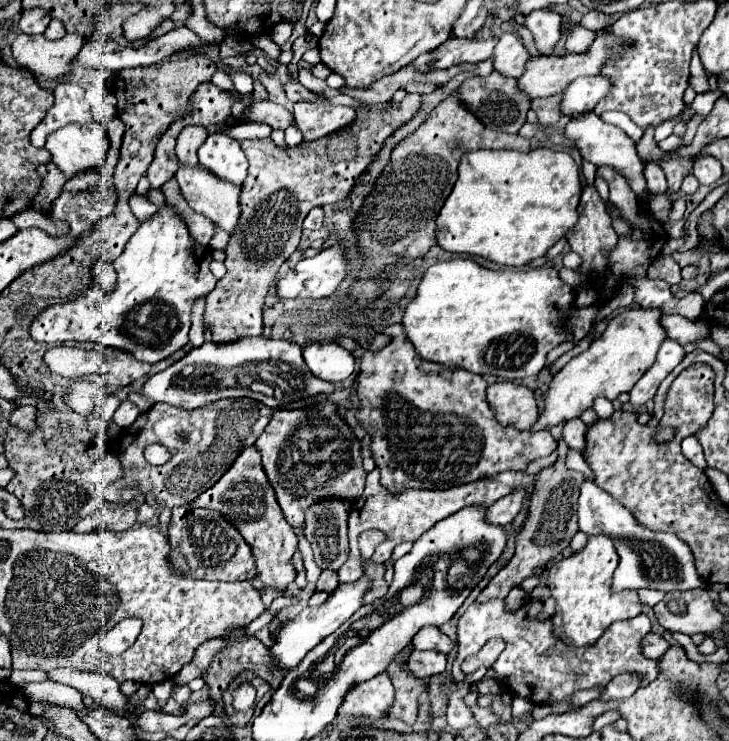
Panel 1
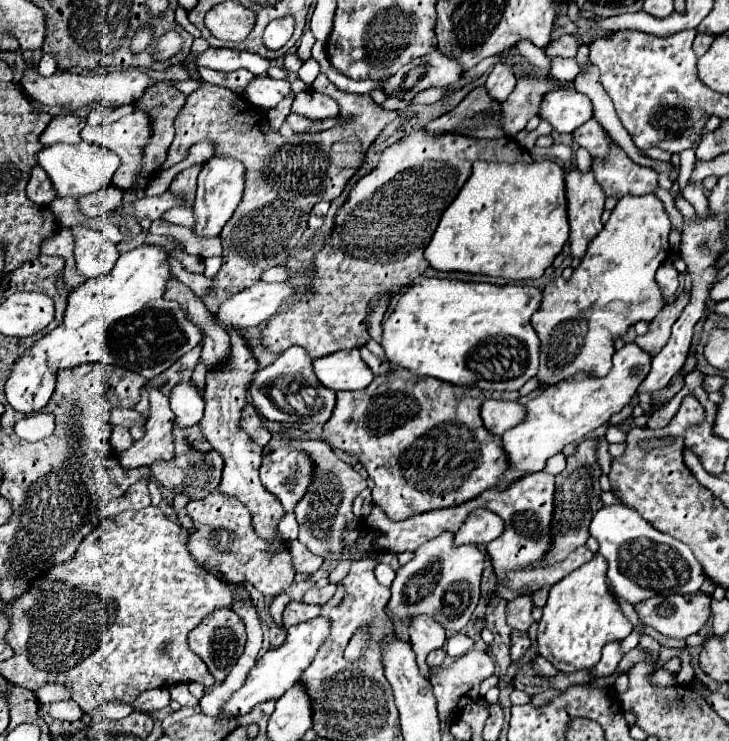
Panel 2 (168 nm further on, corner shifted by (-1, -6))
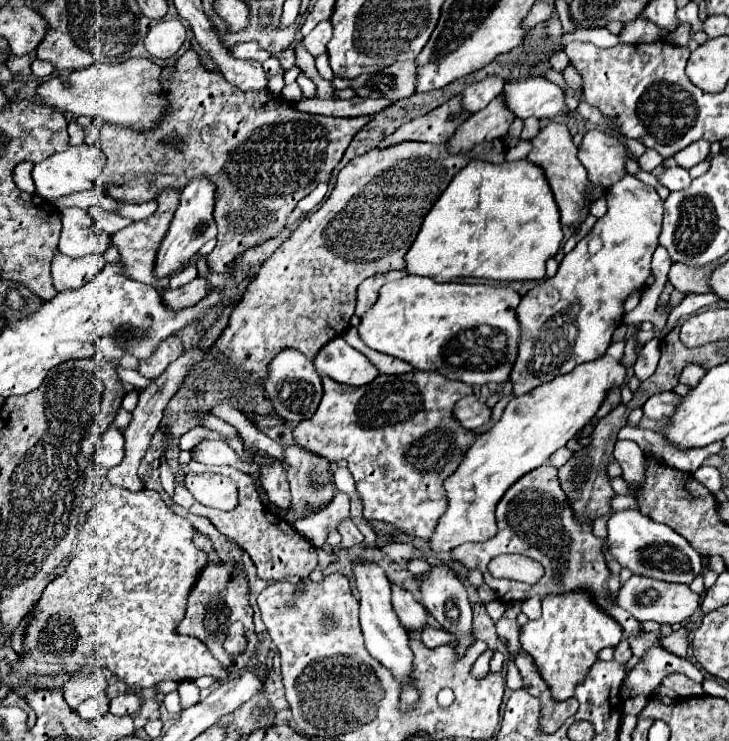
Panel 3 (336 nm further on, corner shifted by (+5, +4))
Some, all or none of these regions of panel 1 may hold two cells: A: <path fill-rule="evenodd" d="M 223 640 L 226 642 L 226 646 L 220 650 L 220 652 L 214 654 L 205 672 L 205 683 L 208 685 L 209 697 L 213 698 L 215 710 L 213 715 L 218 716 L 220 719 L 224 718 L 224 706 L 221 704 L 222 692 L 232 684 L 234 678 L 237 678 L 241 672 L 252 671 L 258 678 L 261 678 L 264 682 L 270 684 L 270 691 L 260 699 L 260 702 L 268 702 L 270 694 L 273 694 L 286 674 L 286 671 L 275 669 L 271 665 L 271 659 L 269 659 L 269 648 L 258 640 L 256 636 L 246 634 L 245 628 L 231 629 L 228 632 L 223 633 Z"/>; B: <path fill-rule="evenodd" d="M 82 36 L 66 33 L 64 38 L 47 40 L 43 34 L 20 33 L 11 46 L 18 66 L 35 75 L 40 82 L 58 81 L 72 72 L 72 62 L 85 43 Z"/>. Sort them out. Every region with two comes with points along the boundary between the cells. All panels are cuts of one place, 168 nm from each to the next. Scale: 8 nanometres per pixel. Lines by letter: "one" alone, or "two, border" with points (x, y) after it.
A: one
B: one

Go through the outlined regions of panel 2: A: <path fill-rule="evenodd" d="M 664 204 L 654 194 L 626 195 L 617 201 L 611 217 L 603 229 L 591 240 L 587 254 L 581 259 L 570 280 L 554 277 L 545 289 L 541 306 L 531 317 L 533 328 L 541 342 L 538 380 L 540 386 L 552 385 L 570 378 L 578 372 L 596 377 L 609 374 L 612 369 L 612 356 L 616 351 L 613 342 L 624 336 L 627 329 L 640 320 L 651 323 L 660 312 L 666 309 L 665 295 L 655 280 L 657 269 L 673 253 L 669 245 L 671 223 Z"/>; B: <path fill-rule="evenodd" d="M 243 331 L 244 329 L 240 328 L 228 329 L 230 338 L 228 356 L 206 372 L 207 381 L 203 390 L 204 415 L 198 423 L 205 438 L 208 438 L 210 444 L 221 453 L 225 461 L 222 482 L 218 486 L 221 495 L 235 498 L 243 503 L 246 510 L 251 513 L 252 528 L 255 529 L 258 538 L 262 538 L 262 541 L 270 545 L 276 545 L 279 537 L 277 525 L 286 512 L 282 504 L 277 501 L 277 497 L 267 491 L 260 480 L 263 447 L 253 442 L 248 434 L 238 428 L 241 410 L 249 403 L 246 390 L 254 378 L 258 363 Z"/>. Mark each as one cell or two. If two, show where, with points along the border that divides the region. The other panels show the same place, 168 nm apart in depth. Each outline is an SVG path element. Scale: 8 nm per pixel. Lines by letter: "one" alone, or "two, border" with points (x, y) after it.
A: one
B: one

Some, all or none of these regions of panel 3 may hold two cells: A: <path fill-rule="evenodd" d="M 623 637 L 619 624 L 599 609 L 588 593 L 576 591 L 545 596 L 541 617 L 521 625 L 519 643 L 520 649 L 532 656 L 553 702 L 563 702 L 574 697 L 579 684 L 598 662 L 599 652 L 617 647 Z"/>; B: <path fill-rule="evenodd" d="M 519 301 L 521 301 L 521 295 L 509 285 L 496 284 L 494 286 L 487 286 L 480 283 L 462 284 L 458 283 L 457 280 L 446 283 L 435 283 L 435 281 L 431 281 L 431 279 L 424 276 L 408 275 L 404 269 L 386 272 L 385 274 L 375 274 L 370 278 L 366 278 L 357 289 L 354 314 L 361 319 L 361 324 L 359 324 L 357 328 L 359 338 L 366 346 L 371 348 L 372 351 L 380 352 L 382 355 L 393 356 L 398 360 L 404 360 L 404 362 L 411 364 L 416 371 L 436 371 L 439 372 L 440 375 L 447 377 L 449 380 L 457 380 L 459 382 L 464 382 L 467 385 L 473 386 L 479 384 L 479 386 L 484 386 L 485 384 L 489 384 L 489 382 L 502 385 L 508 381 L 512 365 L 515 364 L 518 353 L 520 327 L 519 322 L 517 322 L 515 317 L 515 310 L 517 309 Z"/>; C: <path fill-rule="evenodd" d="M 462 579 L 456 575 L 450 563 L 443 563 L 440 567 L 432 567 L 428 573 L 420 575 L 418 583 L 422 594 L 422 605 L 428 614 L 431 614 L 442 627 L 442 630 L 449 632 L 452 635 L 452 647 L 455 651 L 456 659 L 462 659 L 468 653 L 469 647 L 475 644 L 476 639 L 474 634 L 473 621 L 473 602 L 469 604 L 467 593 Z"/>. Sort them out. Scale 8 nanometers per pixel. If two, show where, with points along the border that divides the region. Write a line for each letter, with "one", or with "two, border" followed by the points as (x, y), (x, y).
A: one
B: two, border (408, 275), (387, 281), (378, 290), (374, 302), (360, 317)
C: one

